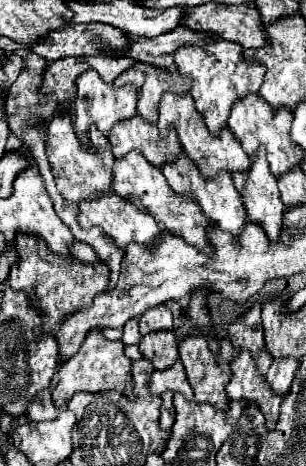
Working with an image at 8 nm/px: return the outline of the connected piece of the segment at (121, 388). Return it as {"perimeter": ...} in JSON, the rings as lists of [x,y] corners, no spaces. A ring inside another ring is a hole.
{"perimeter":[[[91,329],[81,343],[79,351],[59,365],[59,383],[53,389],[53,403],[55,407],[63,407],[75,393],[99,393],[99,391],[119,391],[125,397],[133,397],[131,391],[131,361],[123,353],[121,341],[109,341],[101,335],[101,329]]]}

